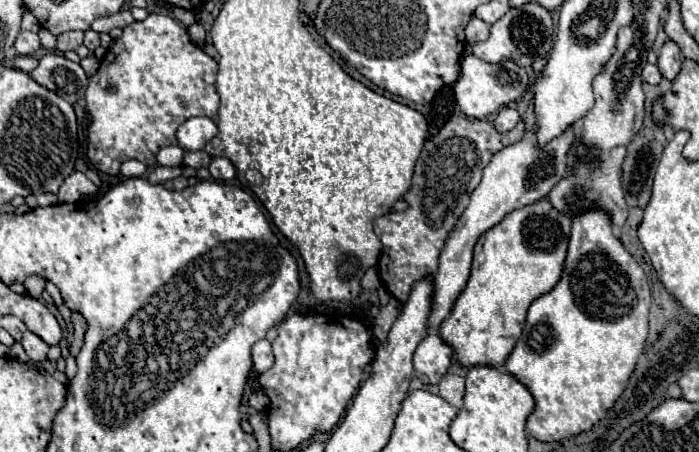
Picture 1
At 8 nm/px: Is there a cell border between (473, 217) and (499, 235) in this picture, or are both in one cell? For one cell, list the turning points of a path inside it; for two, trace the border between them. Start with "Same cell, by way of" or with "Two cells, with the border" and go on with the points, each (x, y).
Two cells, with the border (456, 302), (460, 292), (464, 290), (468, 283), (473, 261), (473, 251), (479, 238), (490, 228), (502, 222), (510, 212), (539, 202), (547, 197)

